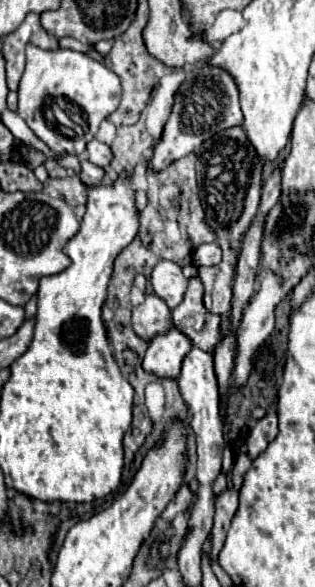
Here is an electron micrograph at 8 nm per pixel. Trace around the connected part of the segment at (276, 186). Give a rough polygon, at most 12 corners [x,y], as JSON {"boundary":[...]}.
{"boundary":[[281,169],[263,183],[259,213],[267,217],[281,197]]}

